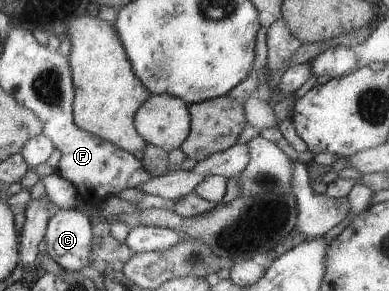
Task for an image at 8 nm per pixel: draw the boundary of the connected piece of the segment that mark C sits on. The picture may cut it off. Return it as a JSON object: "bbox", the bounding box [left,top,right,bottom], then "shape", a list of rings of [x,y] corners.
{"bbox":[42,208,91,272],"shape":[[[58,208],[47,222],[42,249],[61,267],[63,272],[79,272],[81,267],[89,265],[89,249],[91,249],[91,223],[81,211],[74,208]]]}

